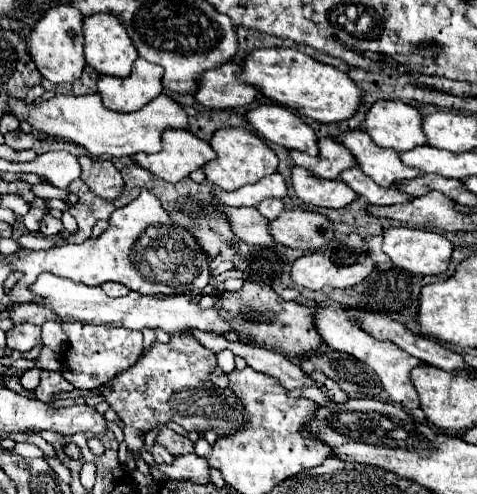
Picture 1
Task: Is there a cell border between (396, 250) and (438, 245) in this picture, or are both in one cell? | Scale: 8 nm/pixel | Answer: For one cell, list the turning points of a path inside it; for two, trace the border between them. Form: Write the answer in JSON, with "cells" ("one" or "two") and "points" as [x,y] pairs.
{"cells":"one","points":[[398,249]]}

